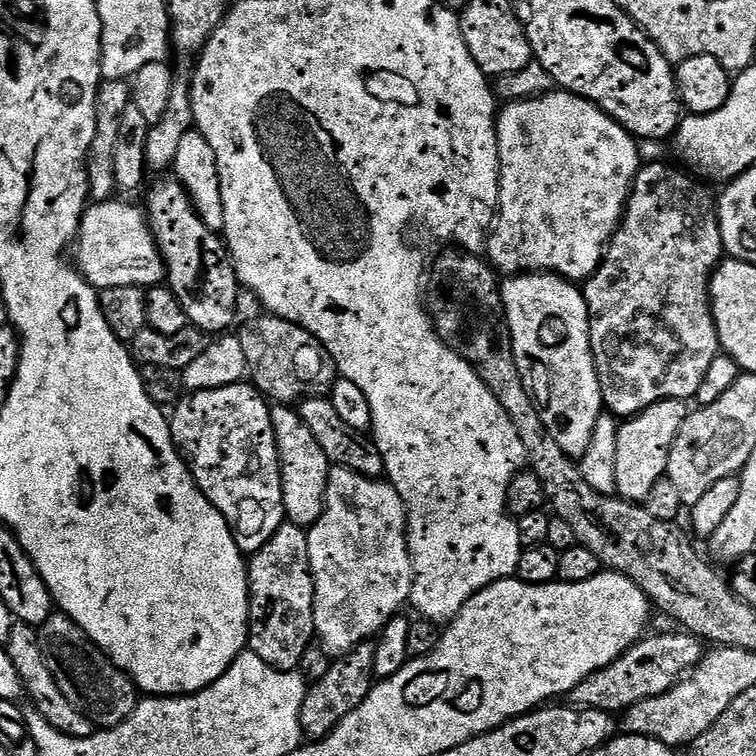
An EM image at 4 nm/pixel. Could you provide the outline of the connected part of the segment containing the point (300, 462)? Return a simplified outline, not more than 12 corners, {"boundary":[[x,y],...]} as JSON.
{"boundary":[[273,407],[287,523],[322,518],[326,450],[295,407]]}

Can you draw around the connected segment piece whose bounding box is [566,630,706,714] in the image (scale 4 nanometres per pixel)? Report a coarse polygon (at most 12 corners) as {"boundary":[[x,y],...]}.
{"boundary":[[687,630],[648,634],[582,678],[567,703],[623,714],[706,655]]}

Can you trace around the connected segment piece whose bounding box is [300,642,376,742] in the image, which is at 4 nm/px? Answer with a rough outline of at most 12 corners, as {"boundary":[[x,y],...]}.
{"boundary":[[375,643],[332,660],[302,702],[301,733],[326,738],[370,694]]}

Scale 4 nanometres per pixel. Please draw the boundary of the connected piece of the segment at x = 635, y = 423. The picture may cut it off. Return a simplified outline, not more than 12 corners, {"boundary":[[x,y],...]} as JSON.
{"boundary":[[685,401],[620,424],[616,487],[643,505],[667,477]]}

